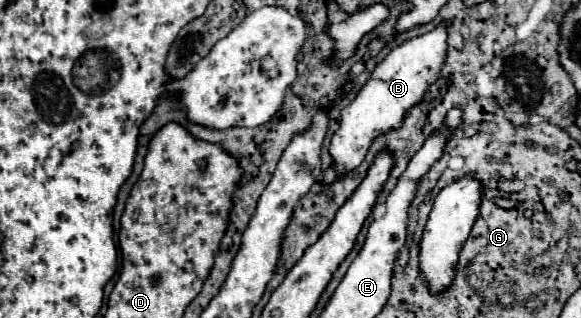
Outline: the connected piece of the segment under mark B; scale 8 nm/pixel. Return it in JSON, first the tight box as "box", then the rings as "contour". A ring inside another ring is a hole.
{"box":[323,22,447,186],"contour":[[[441,22],[429,34],[421,34],[405,40],[375,66],[369,80],[353,98],[353,102],[341,110],[339,130],[333,134],[329,144],[329,154],[333,158],[333,164],[323,174],[325,186],[349,174],[349,170],[355,170],[363,162],[377,134],[385,134],[401,126],[405,114],[423,100],[429,86],[435,84],[437,78],[441,76],[445,54],[447,54],[447,30],[445,30],[445,22]]]}

